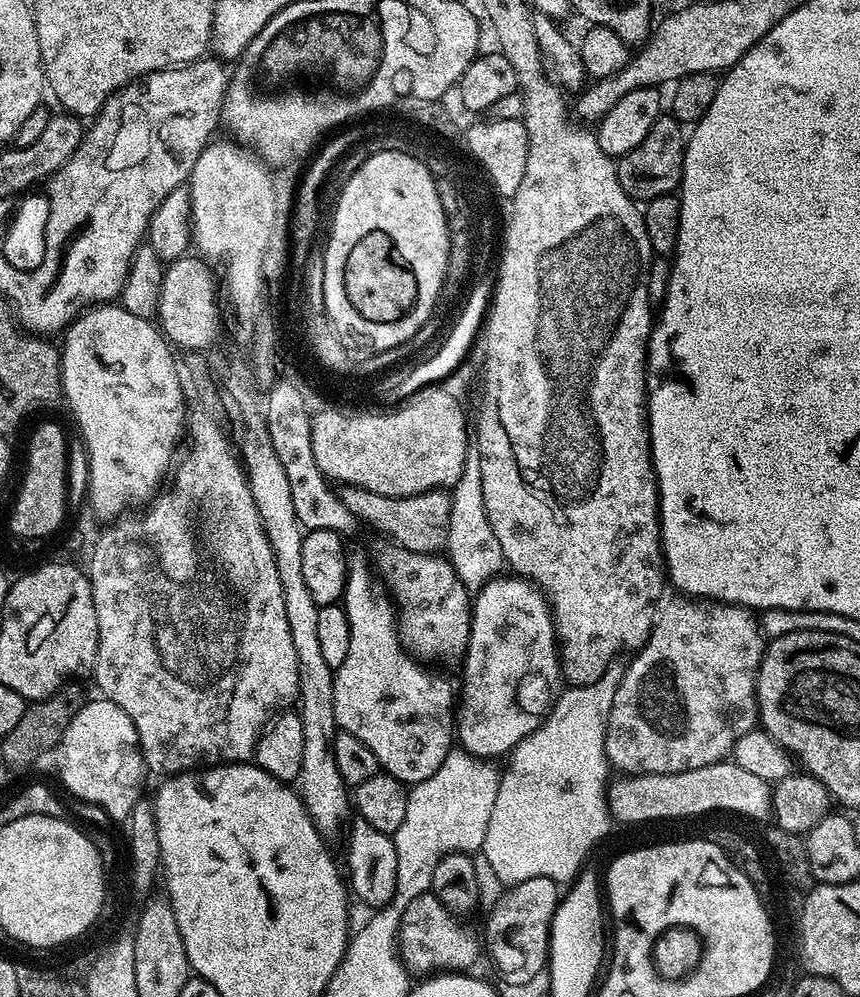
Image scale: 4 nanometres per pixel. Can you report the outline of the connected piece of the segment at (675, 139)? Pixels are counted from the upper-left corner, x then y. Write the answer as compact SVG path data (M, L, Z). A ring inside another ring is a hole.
M662 114L650 126L650 134L630 150L630 154L619 157L616 165L618 182L622 190L634 202L647 202L659 196L671 196L680 187L684 173L684 145L686 132L680 123L670 114Z

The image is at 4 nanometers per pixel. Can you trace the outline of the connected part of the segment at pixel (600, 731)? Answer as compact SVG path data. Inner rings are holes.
M582 684L565 689L538 730L518 742L502 768L482 857L504 886L530 878L576 880L588 851L608 832L606 730L616 691L600 690L600 686L582 690Z

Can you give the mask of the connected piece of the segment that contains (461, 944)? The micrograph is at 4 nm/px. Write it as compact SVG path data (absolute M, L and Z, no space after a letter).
M431 891L423 892L414 902L406 906L406 910L400 919L400 934L398 937L398 947L400 950L400 959L404 962L404 967L409 973L416 974L436 974L441 970L445 972L464 972L476 959L482 956L482 940L479 935L467 932L459 924L457 917L446 907L442 901L433 896Z

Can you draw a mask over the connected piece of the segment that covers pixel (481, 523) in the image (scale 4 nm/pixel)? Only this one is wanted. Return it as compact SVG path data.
M469 462L462 470L462 478L451 489L452 509L450 510L450 530L448 531L448 547L446 549L447 559L452 561L452 568L456 571L456 576L464 583L469 590L479 590L488 583L489 580L501 575L505 567L502 546L498 546L498 537L490 524L490 518L486 514L486 506L482 496L482 474L479 463Z

